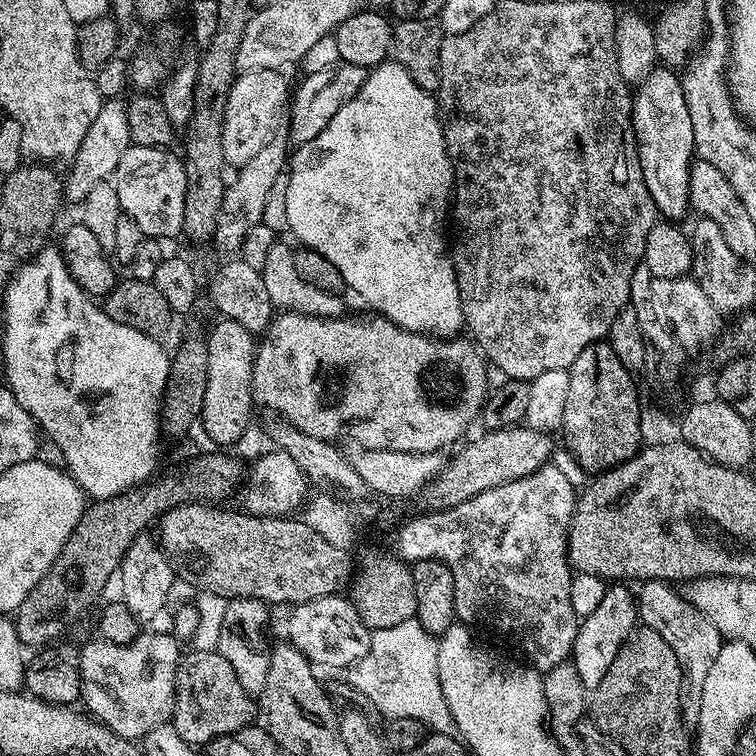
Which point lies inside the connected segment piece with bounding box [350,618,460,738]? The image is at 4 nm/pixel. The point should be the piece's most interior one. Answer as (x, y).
(399, 674)

